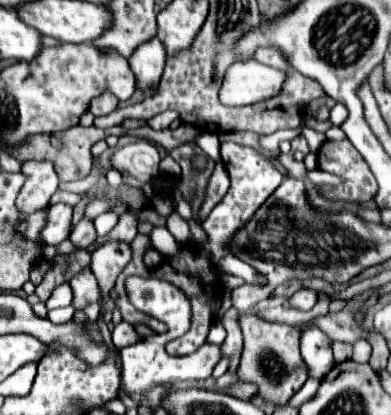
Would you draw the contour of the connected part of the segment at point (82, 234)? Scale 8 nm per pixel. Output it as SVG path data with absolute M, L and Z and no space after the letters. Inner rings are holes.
M81 219L75 229L71 231L71 243L77 247L77 249L87 249L93 241L95 241L97 233L95 233L95 227L93 227L93 221L91 219Z

